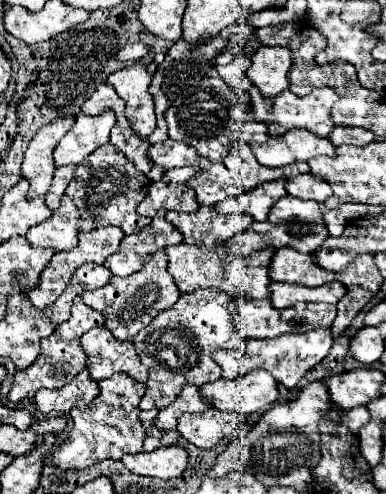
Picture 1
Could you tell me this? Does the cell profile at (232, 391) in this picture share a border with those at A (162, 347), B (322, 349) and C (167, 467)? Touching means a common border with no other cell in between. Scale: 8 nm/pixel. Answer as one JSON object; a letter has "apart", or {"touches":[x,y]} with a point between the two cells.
{"A":{"touches":[208,382]},"B":{"touches":[253,370]},"C":"apart"}

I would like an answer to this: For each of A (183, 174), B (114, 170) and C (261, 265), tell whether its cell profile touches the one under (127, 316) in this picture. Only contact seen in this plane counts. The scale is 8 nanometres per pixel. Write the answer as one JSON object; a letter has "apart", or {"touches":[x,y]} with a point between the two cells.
{"A":"apart","B":"apart","C":{"touches":[171,274]}}

